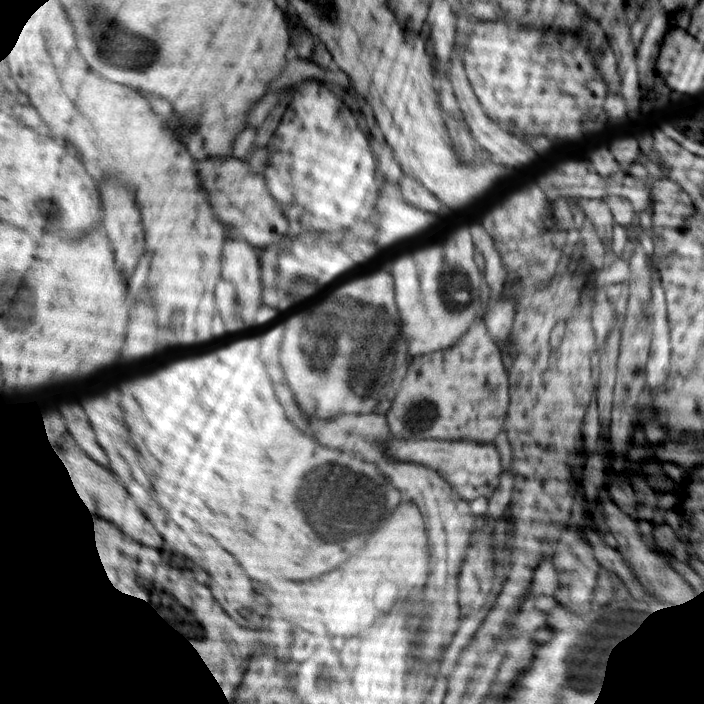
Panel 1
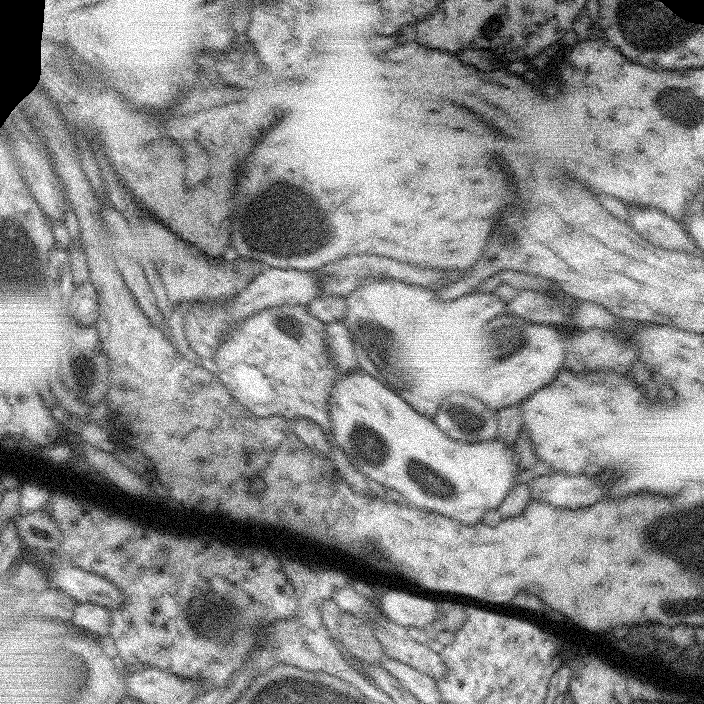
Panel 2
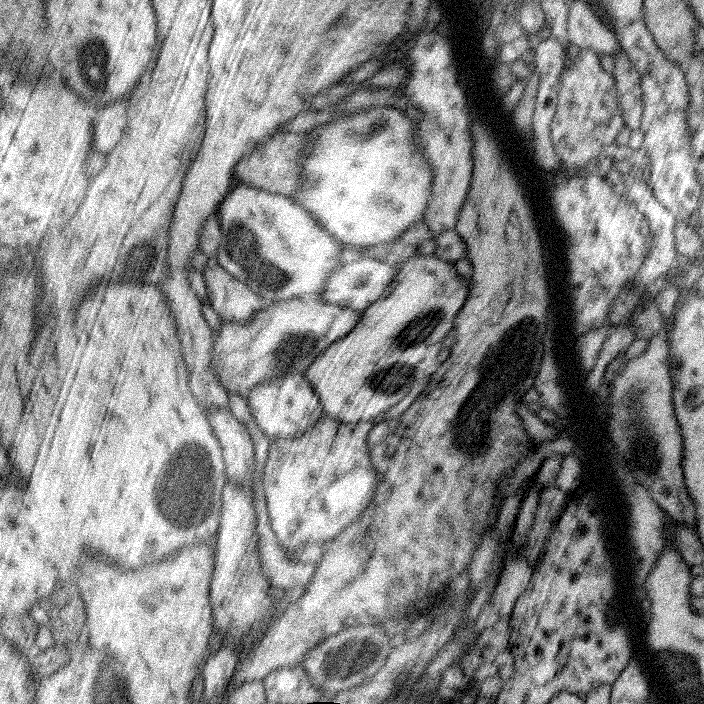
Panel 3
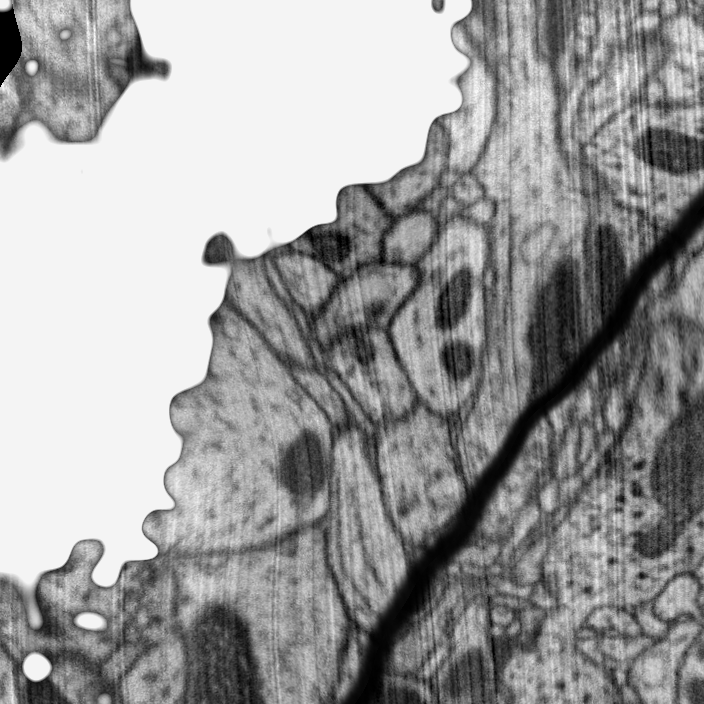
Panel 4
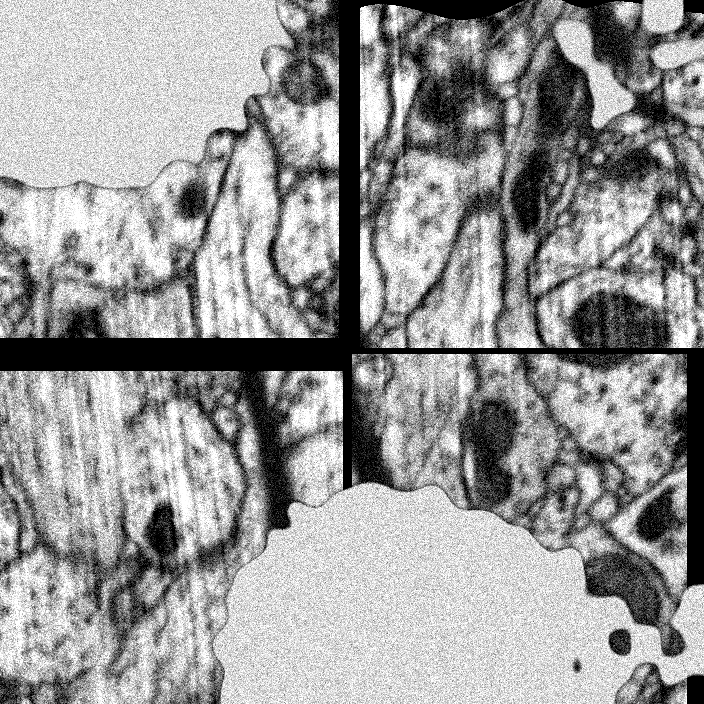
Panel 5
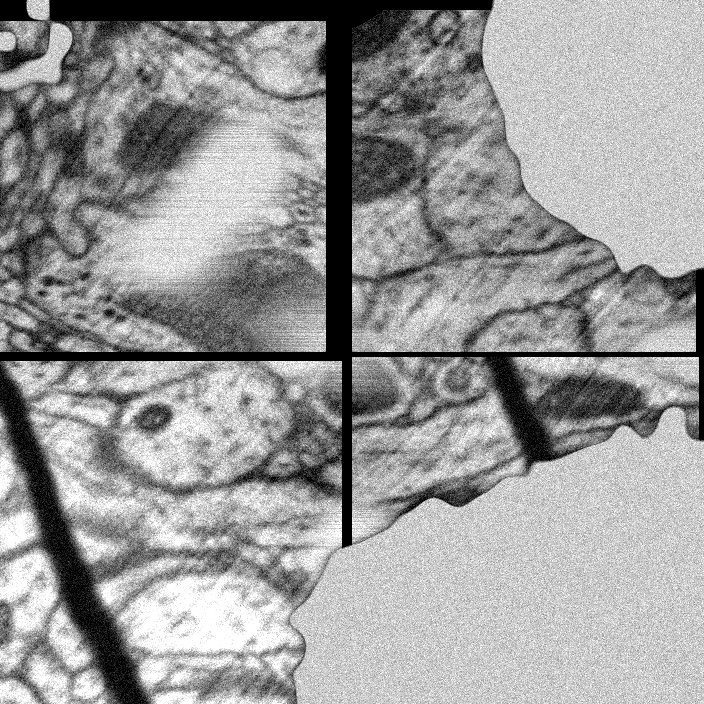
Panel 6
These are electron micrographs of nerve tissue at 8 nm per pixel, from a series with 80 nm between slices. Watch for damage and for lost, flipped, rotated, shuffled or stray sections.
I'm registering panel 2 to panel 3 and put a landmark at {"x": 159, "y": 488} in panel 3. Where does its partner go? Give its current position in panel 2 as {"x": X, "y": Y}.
{"x": 288, "y": 202}

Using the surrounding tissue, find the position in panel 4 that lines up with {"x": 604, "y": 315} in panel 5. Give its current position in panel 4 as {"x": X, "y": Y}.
{"x": 658, "y": 144}

